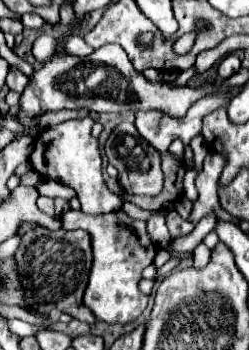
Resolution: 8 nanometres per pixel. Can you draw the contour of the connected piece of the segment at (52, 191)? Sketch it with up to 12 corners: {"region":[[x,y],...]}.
{"region":[[42,179],[40,195],[72,199],[74,189],[50,179]]}

